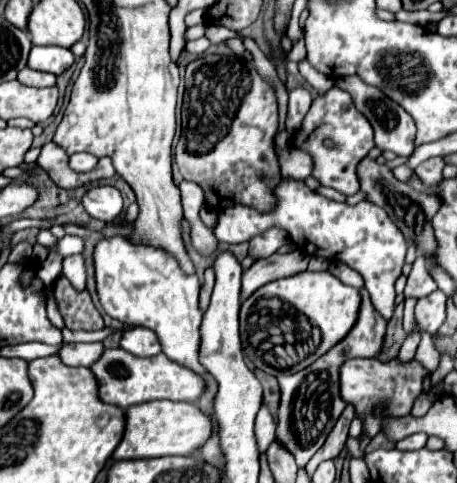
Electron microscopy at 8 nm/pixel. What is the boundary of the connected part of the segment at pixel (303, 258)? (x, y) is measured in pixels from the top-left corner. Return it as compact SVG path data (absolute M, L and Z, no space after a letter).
M295 250L289 254L271 254L269 258L257 260L249 270L243 272L243 288L241 288L241 300L247 300L259 286L265 286L267 282L275 282L279 278L287 278L293 274L299 274L307 270L309 254L303 250Z

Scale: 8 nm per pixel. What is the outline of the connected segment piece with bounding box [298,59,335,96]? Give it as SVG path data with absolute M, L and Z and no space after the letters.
M307 59L298 64L301 75L318 92L320 96L325 94L335 85L334 79L315 70Z

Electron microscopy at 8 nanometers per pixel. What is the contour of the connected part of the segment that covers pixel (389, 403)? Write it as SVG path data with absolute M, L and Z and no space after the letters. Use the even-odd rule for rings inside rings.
M353 358L341 366L341 396L345 402L355 406L355 416L363 422L363 432L369 438L375 438L383 430L383 418L401 418L411 412L413 402L423 392L427 376L429 370L415 358L411 362L401 362L399 358L393 358L391 362L379 362L377 358ZM379 406L383 406L381 414L373 414Z

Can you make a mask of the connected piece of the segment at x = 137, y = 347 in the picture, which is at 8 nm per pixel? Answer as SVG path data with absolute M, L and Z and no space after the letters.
M149 328L125 330L121 340L119 340L119 348L127 350L127 352L131 352L135 356L155 356L155 354L161 352L159 340Z

